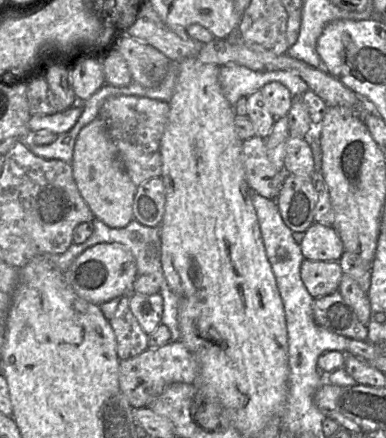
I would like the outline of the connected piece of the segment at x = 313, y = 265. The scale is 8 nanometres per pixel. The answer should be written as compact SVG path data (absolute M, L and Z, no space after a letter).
M304 258L300 275L308 292L316 299L339 289L343 271L339 261L311 261Z

